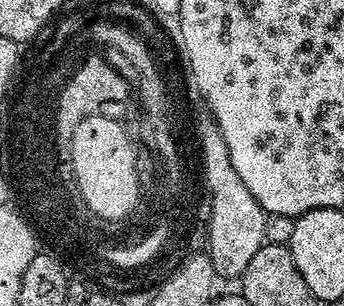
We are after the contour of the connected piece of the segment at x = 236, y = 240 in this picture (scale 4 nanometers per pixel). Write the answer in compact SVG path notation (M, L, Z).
M222 140L217 143L211 141L206 153L206 174L210 176L210 188L214 188L214 248L207 252L212 264L216 267L218 276L224 280L239 279L253 255L266 243L264 222L267 213L252 198L248 186L236 174L236 166L232 166L232 158L228 158L228 149L225 149Z

